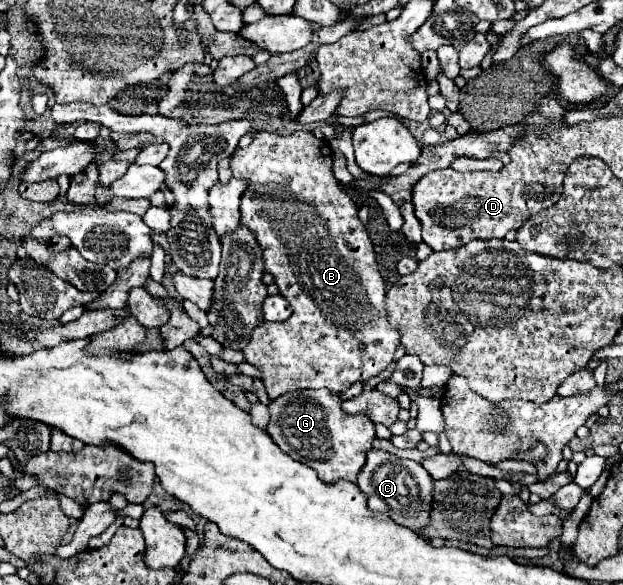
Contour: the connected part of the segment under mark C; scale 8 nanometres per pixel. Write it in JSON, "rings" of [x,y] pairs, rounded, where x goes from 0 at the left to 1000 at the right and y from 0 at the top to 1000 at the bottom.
{"rings":[[[596,766],[589,773],[589,790],[583,793],[583,803],[573,814],[573,831],[589,844],[589,865],[596,872],[618,875],[624,879],[628,889],[660,906],[685,899],[692,872],[695,817],[692,810],[682,807],[682,800],[673,790]]]}

